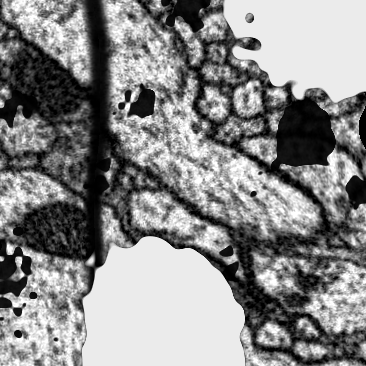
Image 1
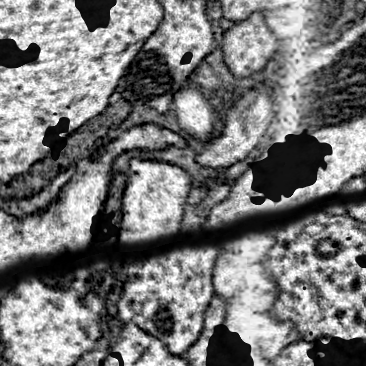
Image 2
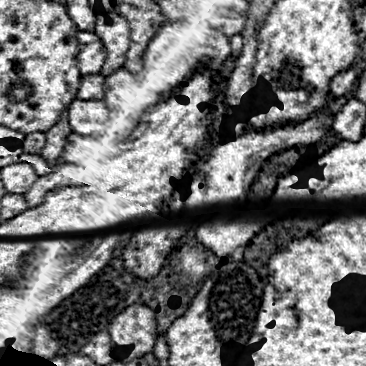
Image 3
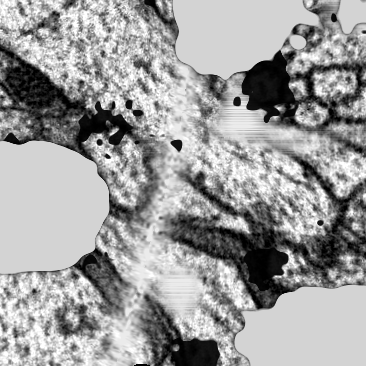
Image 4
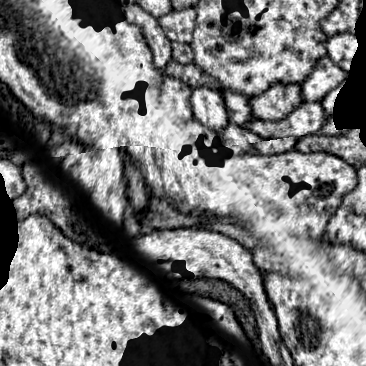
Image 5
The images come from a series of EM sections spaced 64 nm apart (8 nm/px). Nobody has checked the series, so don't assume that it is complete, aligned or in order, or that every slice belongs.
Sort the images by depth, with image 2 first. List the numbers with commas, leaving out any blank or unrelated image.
2, 5, 3, 1, 4

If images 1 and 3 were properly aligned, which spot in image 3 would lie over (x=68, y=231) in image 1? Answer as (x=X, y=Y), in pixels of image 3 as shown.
(x=232, y=306)

